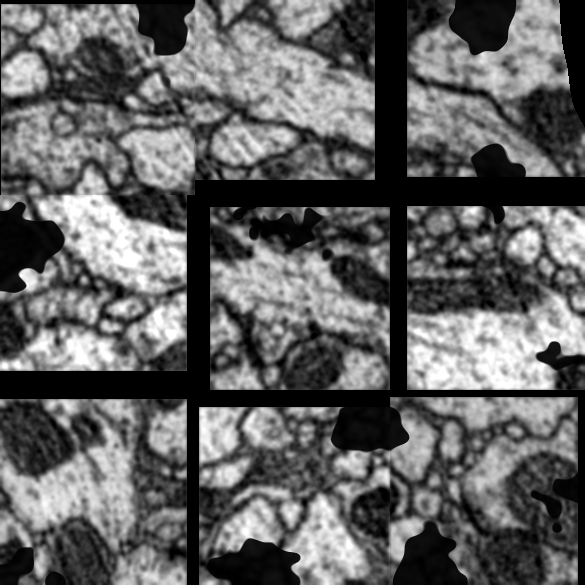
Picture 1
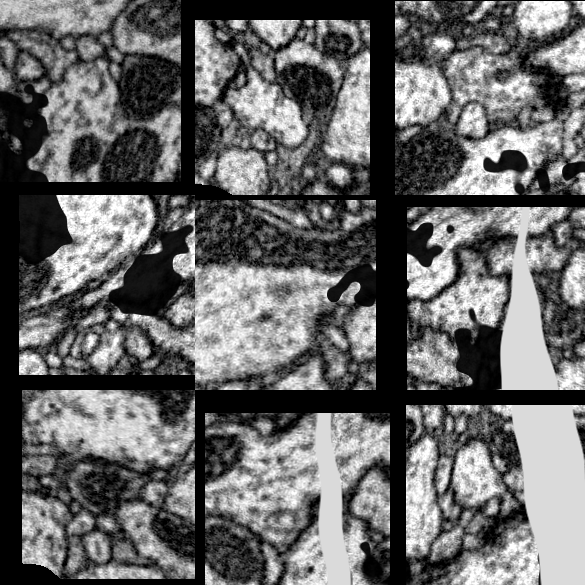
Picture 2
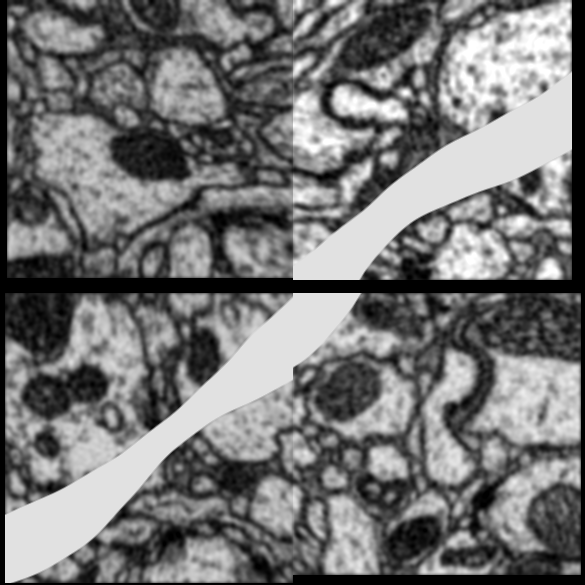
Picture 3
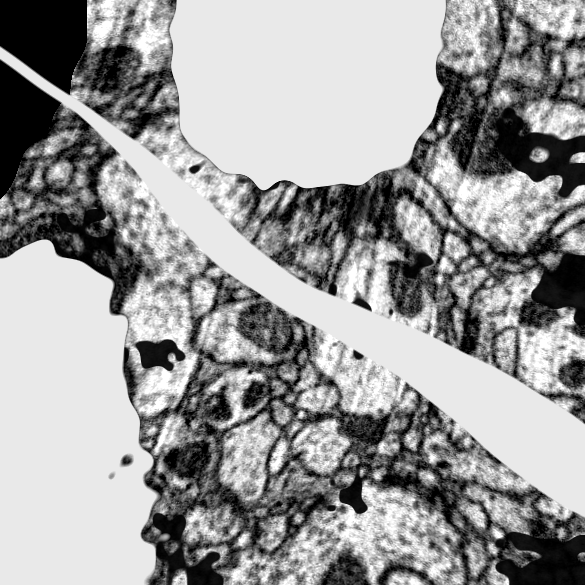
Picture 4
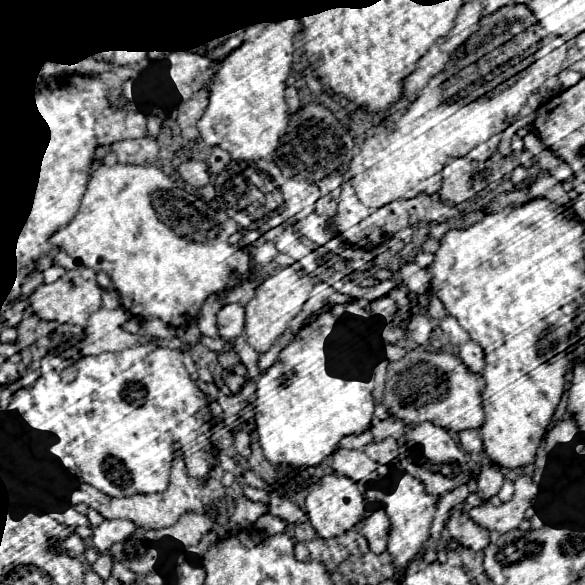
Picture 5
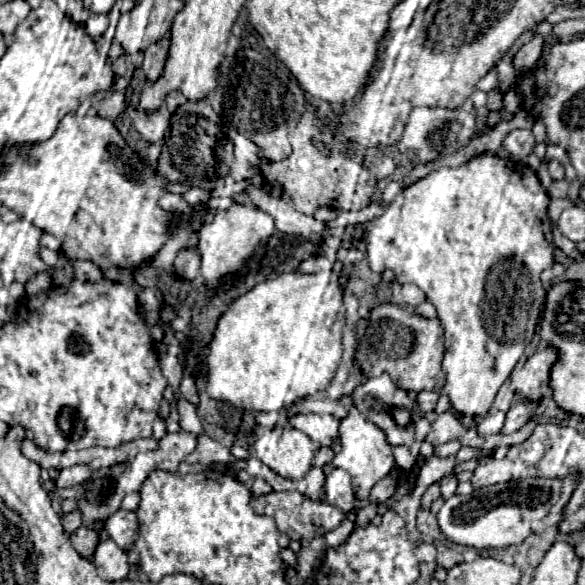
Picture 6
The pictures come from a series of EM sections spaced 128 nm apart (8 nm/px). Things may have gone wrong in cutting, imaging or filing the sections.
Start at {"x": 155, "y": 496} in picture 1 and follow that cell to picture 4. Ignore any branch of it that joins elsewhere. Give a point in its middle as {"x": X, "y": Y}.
{"x": 387, "y": 447}

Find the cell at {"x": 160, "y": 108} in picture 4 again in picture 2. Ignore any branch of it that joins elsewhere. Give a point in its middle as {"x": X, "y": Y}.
{"x": 432, "y": 355}

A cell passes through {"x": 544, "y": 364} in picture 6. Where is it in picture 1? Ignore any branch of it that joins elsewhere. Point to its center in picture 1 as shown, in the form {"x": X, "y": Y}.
{"x": 451, "y": 449}

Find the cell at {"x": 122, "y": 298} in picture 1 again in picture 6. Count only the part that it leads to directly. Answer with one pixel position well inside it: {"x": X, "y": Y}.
{"x": 187, "y": 265}

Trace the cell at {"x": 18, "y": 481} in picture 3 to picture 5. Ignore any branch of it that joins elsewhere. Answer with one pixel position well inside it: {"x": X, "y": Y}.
{"x": 111, "y": 532}

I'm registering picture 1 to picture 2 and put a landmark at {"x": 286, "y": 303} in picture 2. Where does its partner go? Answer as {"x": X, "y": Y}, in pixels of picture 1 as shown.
{"x": 439, "y": 350}

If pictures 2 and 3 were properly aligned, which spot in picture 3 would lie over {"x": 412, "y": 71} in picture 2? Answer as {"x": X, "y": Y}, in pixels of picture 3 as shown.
{"x": 186, "y": 90}

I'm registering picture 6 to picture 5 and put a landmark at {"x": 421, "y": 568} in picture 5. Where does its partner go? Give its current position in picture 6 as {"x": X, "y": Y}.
{"x": 370, "y": 528}

